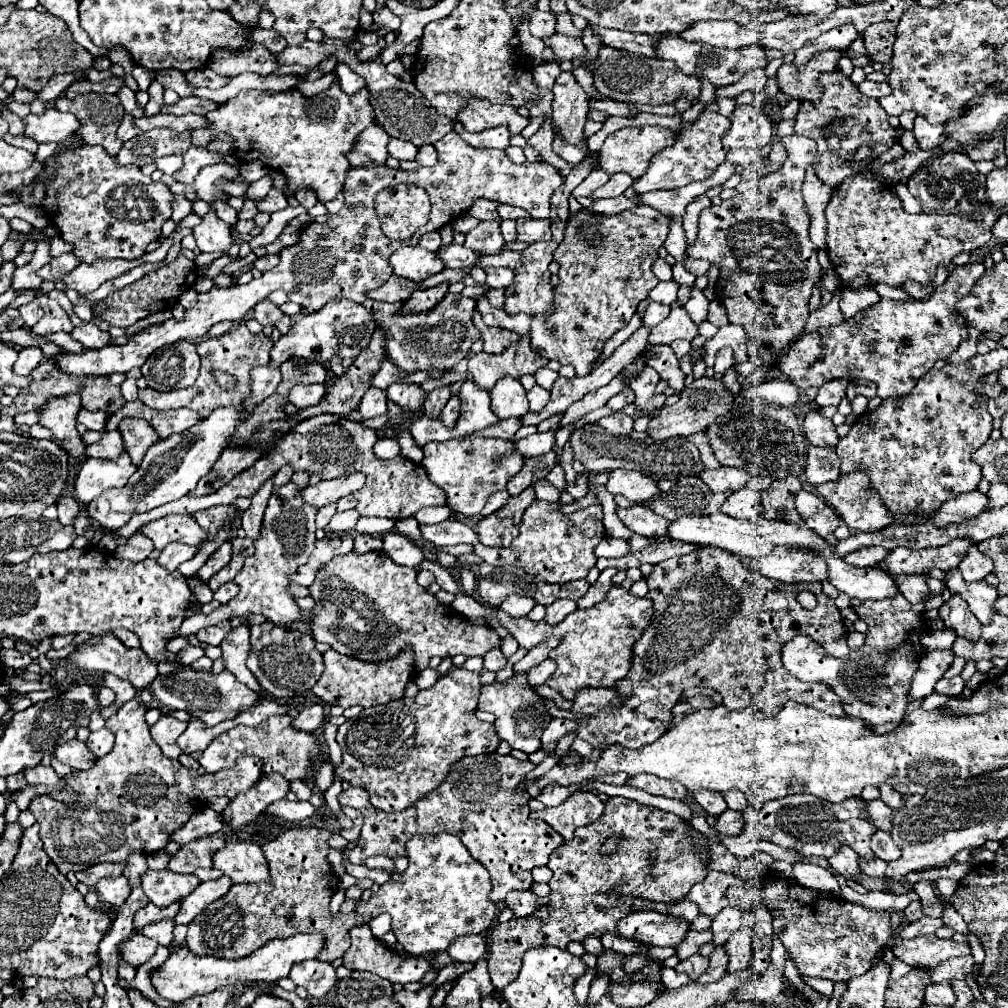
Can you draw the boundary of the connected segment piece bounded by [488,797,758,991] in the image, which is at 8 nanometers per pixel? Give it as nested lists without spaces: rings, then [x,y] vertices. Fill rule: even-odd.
[[[610,797],[604,805],[604,813],[594,823],[578,827],[574,837],[552,853],[548,863],[548,869],[554,873],[548,881],[548,917],[524,917],[498,923],[492,929],[488,971],[498,991],[518,977],[522,957],[532,947],[554,945],[558,949],[566,949],[570,941],[582,943],[588,935],[598,939],[604,933],[618,935],[616,923],[632,913],[634,899],[674,905],[688,895],[692,885],[704,881],[710,869],[732,873],[744,881],[752,881],[758,875],[758,861],[754,857],[732,855],[716,835],[706,837],[710,849],[706,865],[706,859],[700,855],[700,849],[694,845],[694,839],[688,833],[688,823],[674,813],[666,813],[624,797]],[[612,835],[622,837],[616,853],[602,855],[600,847],[604,845],[604,839],[610,839]],[[644,883],[648,883],[648,889],[638,889]]]

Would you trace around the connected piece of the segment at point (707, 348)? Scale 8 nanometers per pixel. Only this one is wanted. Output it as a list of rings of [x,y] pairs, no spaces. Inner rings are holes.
[[[724,325],[718,329],[718,333],[708,339],[704,343],[704,363],[706,367],[710,369],[714,365],[714,359],[716,359],[716,353],[722,349],[722,347],[730,347],[736,355],[736,365],[744,363],[746,361],[746,339],[748,339],[748,333],[744,333],[744,329],[740,329],[738,325]]]

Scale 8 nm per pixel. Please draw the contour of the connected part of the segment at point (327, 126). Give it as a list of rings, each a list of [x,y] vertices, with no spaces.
[[[338,83],[314,97],[304,97],[296,89],[274,95],[264,91],[240,91],[234,99],[208,113],[206,119],[208,127],[192,131],[192,145],[206,147],[224,133],[234,141],[234,155],[240,161],[262,161],[270,169],[280,169],[290,189],[314,189],[320,203],[334,199],[336,193],[342,191],[346,171],[350,169],[346,153],[352,149],[360,129],[374,123],[368,89],[346,95]]]

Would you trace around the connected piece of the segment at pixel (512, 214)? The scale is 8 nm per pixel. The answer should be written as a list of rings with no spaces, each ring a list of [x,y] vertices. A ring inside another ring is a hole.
[[[498,205],[498,215],[500,219],[520,219],[520,217],[528,217],[528,211],[526,209],[520,209],[520,207],[514,207],[514,205]]]

